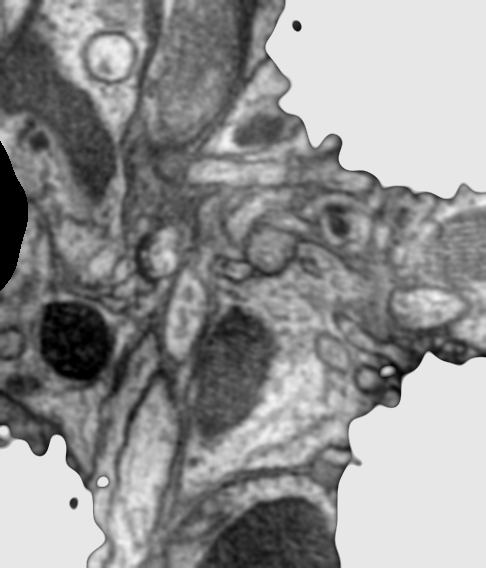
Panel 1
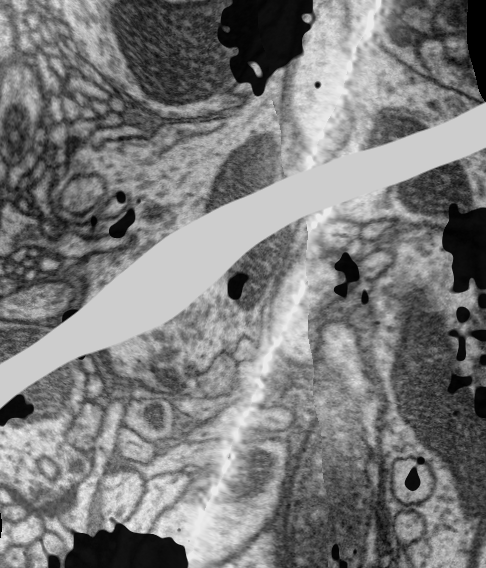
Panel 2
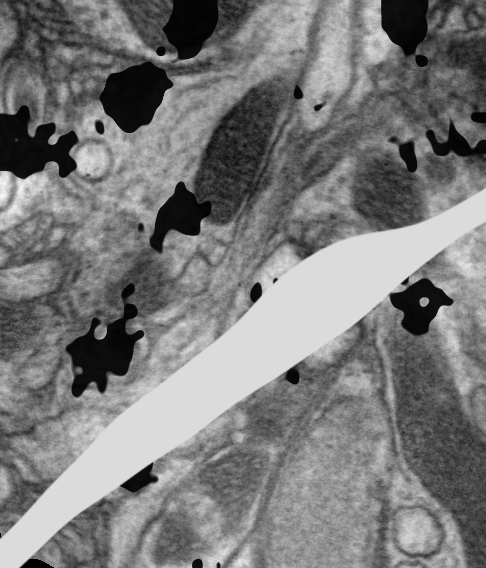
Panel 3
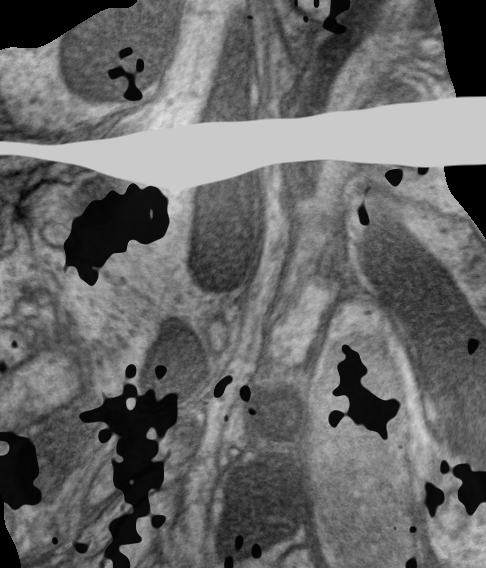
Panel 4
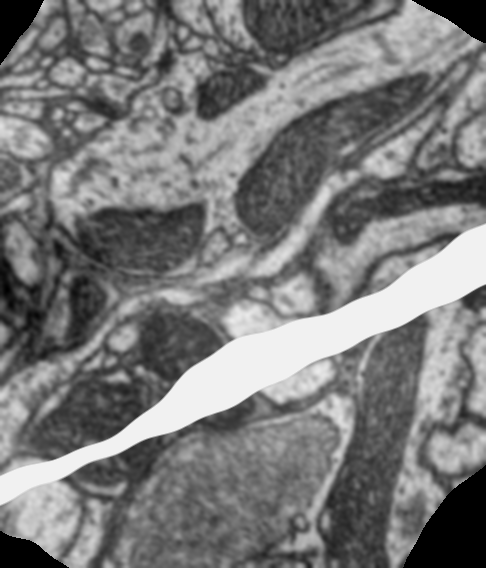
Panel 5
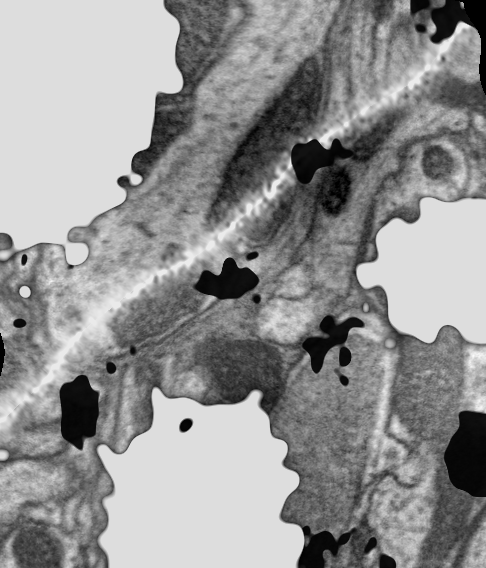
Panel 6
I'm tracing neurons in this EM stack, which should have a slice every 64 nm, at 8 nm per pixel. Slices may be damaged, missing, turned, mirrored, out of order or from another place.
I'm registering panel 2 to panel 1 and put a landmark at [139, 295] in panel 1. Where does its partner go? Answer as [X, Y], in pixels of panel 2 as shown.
[356, 236]

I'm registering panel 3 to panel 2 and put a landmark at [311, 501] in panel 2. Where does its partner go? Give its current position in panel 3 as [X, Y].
[293, 497]

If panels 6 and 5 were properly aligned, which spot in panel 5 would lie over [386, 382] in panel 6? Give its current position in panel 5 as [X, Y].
[333, 473]

